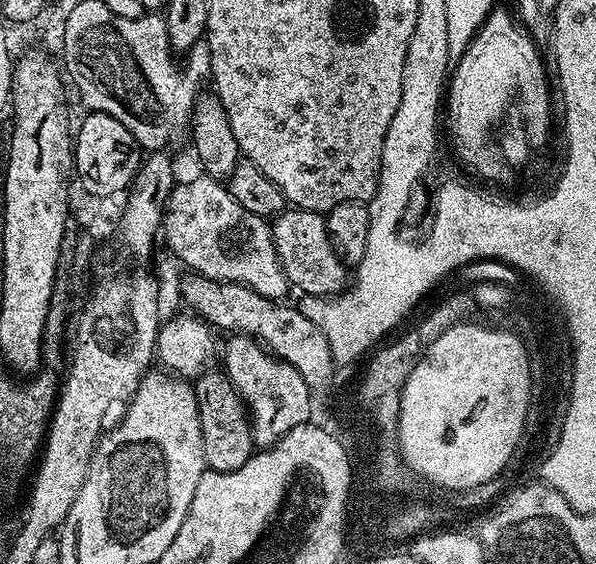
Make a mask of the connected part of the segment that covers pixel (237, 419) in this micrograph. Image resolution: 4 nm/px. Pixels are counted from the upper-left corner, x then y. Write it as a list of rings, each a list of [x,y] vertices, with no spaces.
[[[210,369],[196,380],[197,408],[203,429],[203,453],[205,465],[211,471],[239,469],[255,453],[253,425],[249,421],[249,409],[241,394],[233,388],[233,382],[221,369]]]

